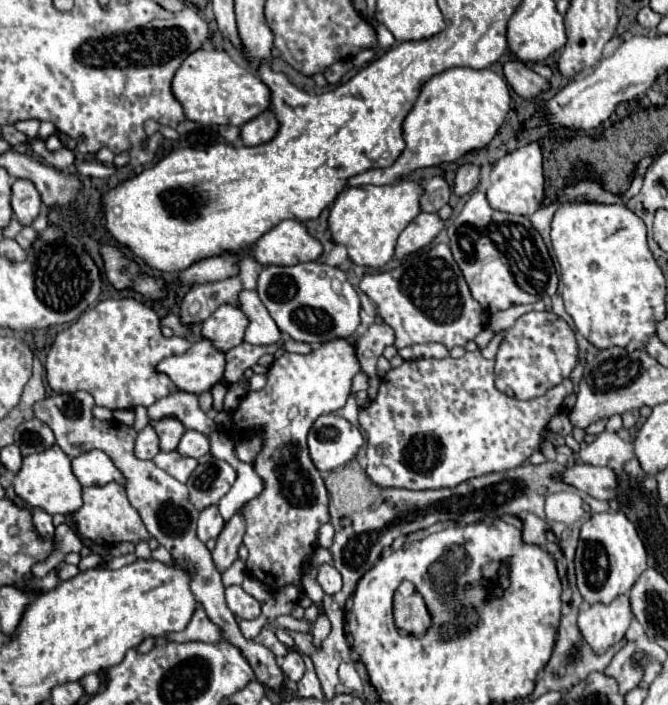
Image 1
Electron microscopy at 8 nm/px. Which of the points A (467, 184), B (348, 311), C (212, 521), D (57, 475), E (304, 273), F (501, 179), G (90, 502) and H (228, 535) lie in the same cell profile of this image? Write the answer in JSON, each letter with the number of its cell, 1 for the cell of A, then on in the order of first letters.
{"A":1,"B":2,"C":3,"D":4,"E":2,"F":5,"G":6,"H":7}

